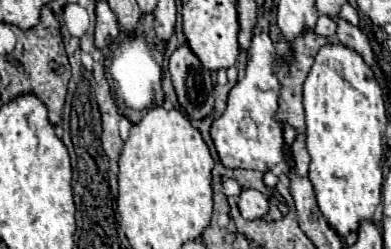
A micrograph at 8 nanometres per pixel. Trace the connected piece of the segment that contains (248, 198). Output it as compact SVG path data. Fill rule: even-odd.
M243 190L239 196L239 212L245 220L263 218L269 210L267 198L257 190Z

